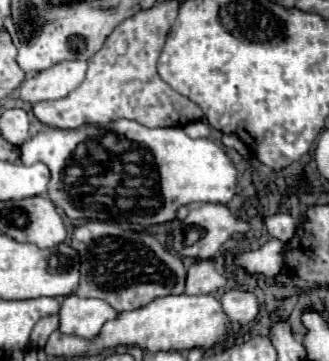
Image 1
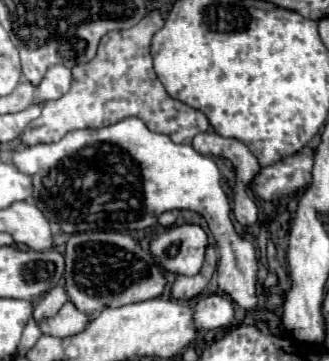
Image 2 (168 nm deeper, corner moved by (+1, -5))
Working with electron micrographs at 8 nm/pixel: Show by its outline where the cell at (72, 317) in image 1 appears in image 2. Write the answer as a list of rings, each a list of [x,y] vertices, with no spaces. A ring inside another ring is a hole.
[[[67,301],[61,311],[53,319],[45,319],[45,323],[39,325],[41,333],[53,335],[53,337],[71,337],[85,331],[85,327],[93,321],[91,313],[79,311],[71,301]]]

